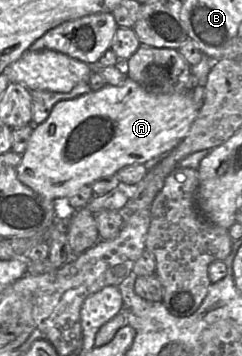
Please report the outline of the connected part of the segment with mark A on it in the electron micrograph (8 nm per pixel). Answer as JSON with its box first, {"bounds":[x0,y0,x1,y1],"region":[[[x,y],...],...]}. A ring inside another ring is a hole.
{"bounds":[17,77,201,198],"region":[[[129,77],[120,86],[106,84],[100,90],[60,101],[54,105],[49,117],[34,127],[17,167],[17,177],[24,185],[44,198],[69,198],[83,186],[90,186],[98,179],[115,175],[126,166],[145,164],[170,152],[187,135],[200,108],[201,104],[194,103],[190,91],[172,94],[153,93]],[[51,126],[56,127],[53,135],[49,134]]]}

